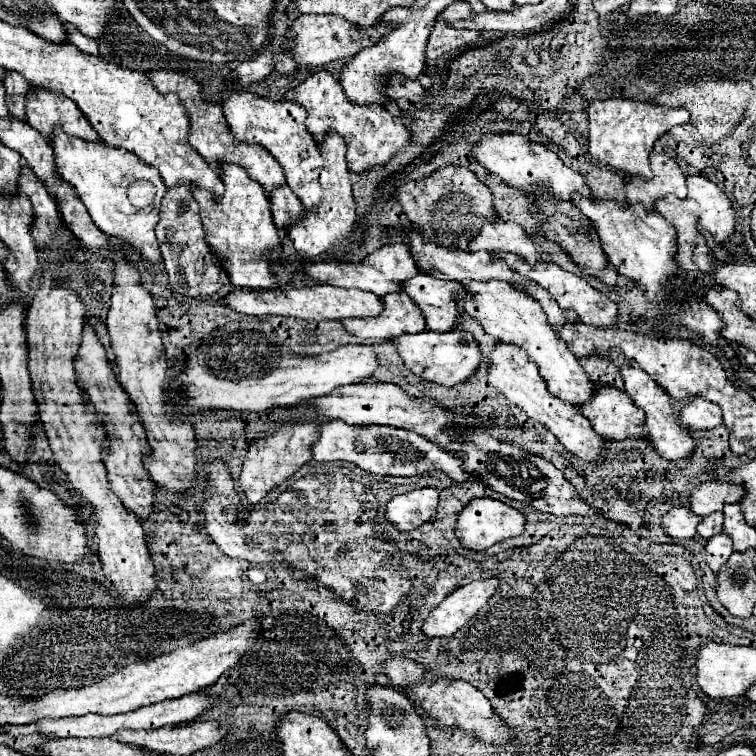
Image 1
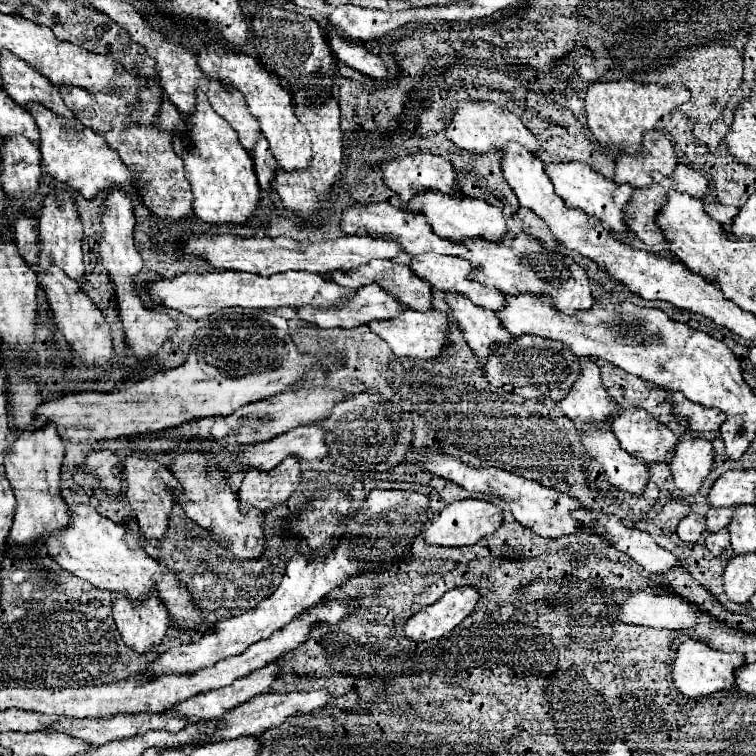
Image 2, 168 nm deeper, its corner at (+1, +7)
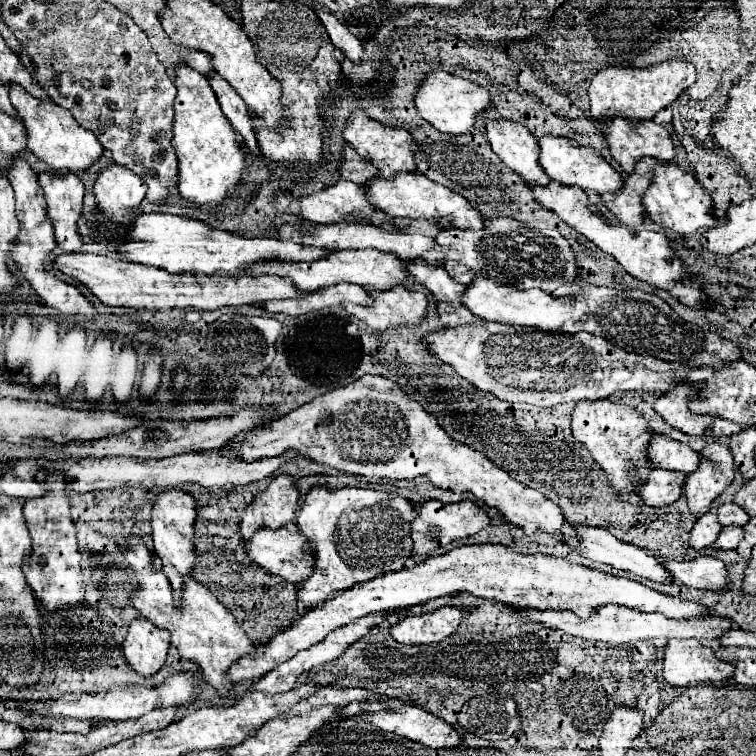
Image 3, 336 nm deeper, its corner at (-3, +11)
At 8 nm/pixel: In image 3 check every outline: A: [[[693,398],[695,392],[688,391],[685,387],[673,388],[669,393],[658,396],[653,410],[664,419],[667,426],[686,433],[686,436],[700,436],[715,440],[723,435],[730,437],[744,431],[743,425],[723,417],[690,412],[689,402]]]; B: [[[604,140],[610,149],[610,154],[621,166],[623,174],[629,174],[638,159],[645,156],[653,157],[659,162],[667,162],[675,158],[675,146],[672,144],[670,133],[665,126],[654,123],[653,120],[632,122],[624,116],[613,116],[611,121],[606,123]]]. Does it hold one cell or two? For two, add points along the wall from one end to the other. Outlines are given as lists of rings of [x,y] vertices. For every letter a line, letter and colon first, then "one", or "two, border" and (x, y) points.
A: one
B: one

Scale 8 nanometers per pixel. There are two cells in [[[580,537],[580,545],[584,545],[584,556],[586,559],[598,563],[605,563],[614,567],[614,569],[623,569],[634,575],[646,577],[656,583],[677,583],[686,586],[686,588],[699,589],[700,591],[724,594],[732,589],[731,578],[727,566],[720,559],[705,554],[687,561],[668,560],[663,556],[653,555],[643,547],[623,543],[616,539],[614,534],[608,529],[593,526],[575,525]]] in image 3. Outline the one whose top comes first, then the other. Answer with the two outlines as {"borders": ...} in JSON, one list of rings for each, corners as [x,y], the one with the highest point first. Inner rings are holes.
{"borders":[[[[575,525],[575,530],[577,530],[580,537],[580,545],[584,545],[583,557],[586,559],[602,564],[605,563],[610,565],[610,567],[614,567],[614,569],[629,571],[634,575],[646,577],[646,579],[656,583],[675,583],[671,570],[659,562],[658,555],[651,554],[643,547],[631,545],[631,543],[623,543],[621,540],[616,539],[614,534],[608,529],[600,527]]],[[[705,554],[687,561],[668,560],[658,556],[659,562],[671,570],[677,584],[700,591],[724,594],[732,589],[727,566],[720,559]]]]}

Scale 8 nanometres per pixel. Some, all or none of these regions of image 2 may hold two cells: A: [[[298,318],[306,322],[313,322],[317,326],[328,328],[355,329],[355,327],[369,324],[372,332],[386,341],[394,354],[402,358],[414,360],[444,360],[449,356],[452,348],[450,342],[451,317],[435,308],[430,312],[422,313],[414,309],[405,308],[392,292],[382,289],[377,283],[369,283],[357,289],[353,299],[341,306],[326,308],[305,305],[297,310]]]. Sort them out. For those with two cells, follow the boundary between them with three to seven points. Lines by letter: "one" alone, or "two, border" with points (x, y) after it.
A: two, border (406, 308), (398, 316), (373, 320), (369, 324)

